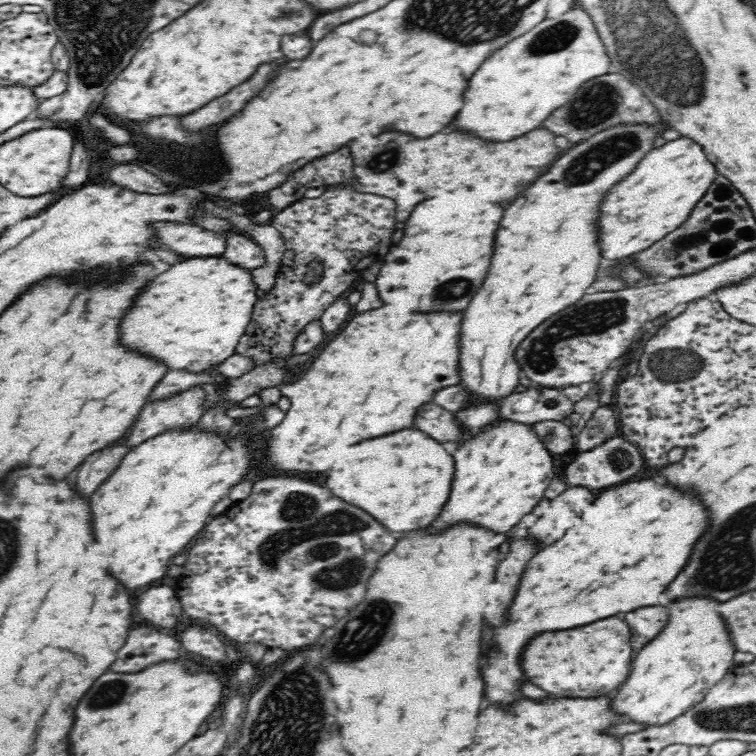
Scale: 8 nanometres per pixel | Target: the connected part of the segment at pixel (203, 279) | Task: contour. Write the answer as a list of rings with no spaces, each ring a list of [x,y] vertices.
[[[224,256],[182,260],[160,274],[138,298],[122,322],[124,342],[132,348],[150,350],[146,354],[162,358],[170,368],[198,372],[234,354],[256,300],[256,282],[248,268],[228,262]]]

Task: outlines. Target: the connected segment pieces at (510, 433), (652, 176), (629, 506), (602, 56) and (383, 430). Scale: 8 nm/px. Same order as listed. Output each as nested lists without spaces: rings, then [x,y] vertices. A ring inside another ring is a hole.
[[[500,420],[474,433],[472,438],[452,452],[456,458],[456,478],[450,500],[432,528],[444,528],[452,522],[466,520],[488,526],[496,532],[508,532],[522,516],[545,497],[548,484],[556,476],[551,452],[534,430],[534,426],[514,420]]]
[[[678,138],[654,148],[638,168],[612,188],[602,204],[602,255],[608,260],[636,254],[676,230],[704,198],[718,176],[704,148],[692,138]]]
[[[642,478],[632,482],[618,483],[608,492],[602,492],[590,504],[590,510],[584,516],[584,524],[578,530],[578,536],[564,536],[556,544],[538,552],[524,572],[520,582],[516,602],[510,610],[510,620],[504,628],[496,630],[496,642],[500,644],[500,654],[488,656],[488,666],[484,680],[486,694],[492,702],[512,702],[518,692],[518,680],[522,678],[518,656],[522,646],[538,632],[544,630],[566,630],[574,626],[584,626],[618,612],[632,612],[642,606],[662,604],[658,596],[674,582],[674,578],[688,566],[692,550],[700,538],[710,528],[710,512],[704,506],[702,498],[694,490],[684,490],[674,484],[656,482],[654,478]]]
[[[570,8],[514,38],[480,66],[476,76],[472,76],[456,126],[474,130],[488,140],[518,138],[540,126],[544,118],[566,104],[586,80],[608,72],[610,58],[594,26],[594,19],[582,8]]]
[[[382,306],[364,314],[354,316],[354,320],[350,320],[344,328],[340,329],[340,334],[337,338],[331,341],[328,346],[321,350],[321,354],[311,361],[311,366],[306,370],[306,373],[296,379],[296,384],[288,384],[288,386],[278,385],[282,388],[282,394],[286,398],[290,398],[292,408],[286,414],[284,422],[278,424],[272,430],[272,440],[270,440],[270,462],[276,470],[290,470],[290,472],[324,472],[328,470],[328,456],[332,458],[332,454],[340,452],[342,448],[346,448],[346,444],[356,444],[360,440],[366,438],[376,438],[376,436],[384,436],[402,428],[408,428],[414,424],[418,410],[434,400],[434,394],[446,386],[456,386],[462,382],[462,374],[460,374],[460,334],[462,334],[462,320],[464,320],[464,312],[462,310],[438,310],[438,312],[398,312],[392,306]]]

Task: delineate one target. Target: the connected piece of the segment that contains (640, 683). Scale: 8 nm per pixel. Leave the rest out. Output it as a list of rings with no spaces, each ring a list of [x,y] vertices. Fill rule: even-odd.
[[[698,596],[670,600],[668,624],[640,654],[636,654],[634,668],[614,700],[616,710],[626,712],[628,718],[634,722],[638,720],[638,722],[647,722],[648,725],[659,725],[702,702],[709,690],[735,666],[734,655],[737,649],[730,638],[730,630],[728,630],[728,622],[724,620],[722,606],[724,604],[714,598],[698,598]]]

